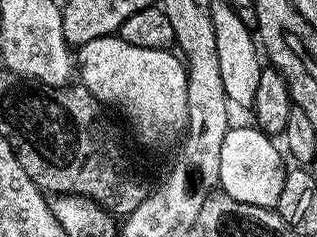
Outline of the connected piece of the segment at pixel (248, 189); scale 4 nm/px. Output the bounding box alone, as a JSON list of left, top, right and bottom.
[219,125,287,210]

